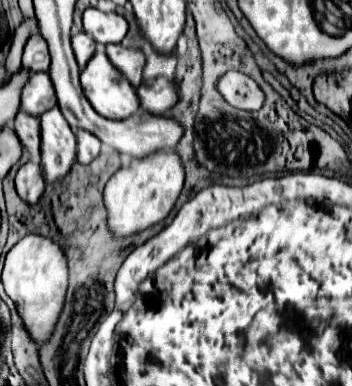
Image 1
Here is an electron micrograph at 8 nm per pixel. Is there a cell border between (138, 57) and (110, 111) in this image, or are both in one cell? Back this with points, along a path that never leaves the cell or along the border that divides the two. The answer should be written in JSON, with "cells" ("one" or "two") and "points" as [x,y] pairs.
{"cells":"two","points":[[108,56],[113,66],[117,67],[117,70],[120,70],[121,74],[124,74],[125,78],[128,78],[129,82],[137,88]]}

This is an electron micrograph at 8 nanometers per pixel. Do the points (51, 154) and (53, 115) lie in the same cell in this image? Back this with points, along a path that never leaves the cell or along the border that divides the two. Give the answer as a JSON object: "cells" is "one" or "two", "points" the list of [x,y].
{"cells":"one","points":[[49,130]]}

